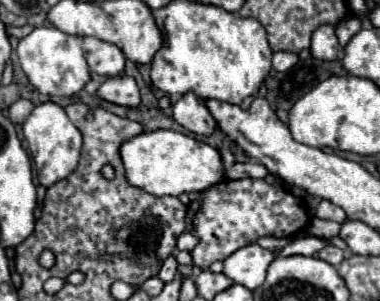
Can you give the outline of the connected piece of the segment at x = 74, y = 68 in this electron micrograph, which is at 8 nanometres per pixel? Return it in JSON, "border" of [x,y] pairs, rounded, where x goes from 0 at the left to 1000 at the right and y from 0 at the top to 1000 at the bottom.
{"border":[[[139,86],[92,93],[76,120],[50,133],[50,206],[76,272],[108,306],[129,319],[192,319],[224,292],[239,266],[234,219],[224,206],[224,179],[213,159],[213,120],[182,120]]]}

